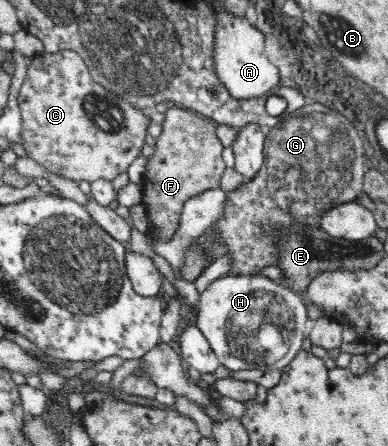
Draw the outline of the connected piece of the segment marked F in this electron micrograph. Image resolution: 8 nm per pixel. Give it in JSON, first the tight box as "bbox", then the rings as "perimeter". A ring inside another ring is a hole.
{"bbox":[141,105,226,242],"perimeter":[[[170,105],[164,114],[162,132],[154,138],[154,154],[147,158],[146,171],[141,182],[142,203],[151,218],[151,230],[159,230],[161,241],[169,242],[179,228],[183,205],[193,195],[220,186],[220,178],[226,169],[221,157],[224,146],[215,134],[215,123],[205,120],[187,106]]]}

